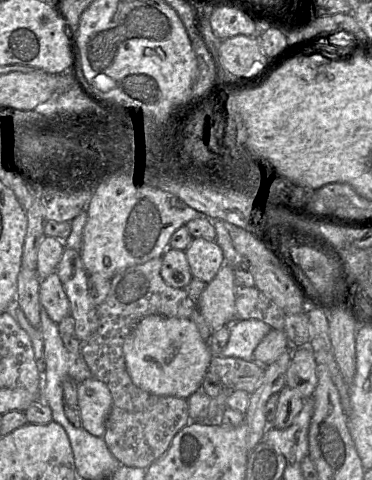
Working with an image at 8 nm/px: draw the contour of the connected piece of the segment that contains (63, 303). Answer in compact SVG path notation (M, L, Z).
M56 272L40 280L39 301L56 324L70 315L69 299Z

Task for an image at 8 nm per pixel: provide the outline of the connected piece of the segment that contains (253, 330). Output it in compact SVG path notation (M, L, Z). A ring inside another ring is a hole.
M258 319L234 321L229 327L229 340L220 353L223 357L254 360L254 351L271 327Z

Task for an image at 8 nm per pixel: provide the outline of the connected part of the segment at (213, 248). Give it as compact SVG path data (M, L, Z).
M193 238L184 252L192 277L206 284L215 277L221 266L225 264L223 252L215 241Z

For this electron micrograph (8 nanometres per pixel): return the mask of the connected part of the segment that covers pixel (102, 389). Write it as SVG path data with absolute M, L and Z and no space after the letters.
M88 378L78 384L78 407L82 428L93 436L105 434L106 420L113 406L111 393L107 385L94 378Z

